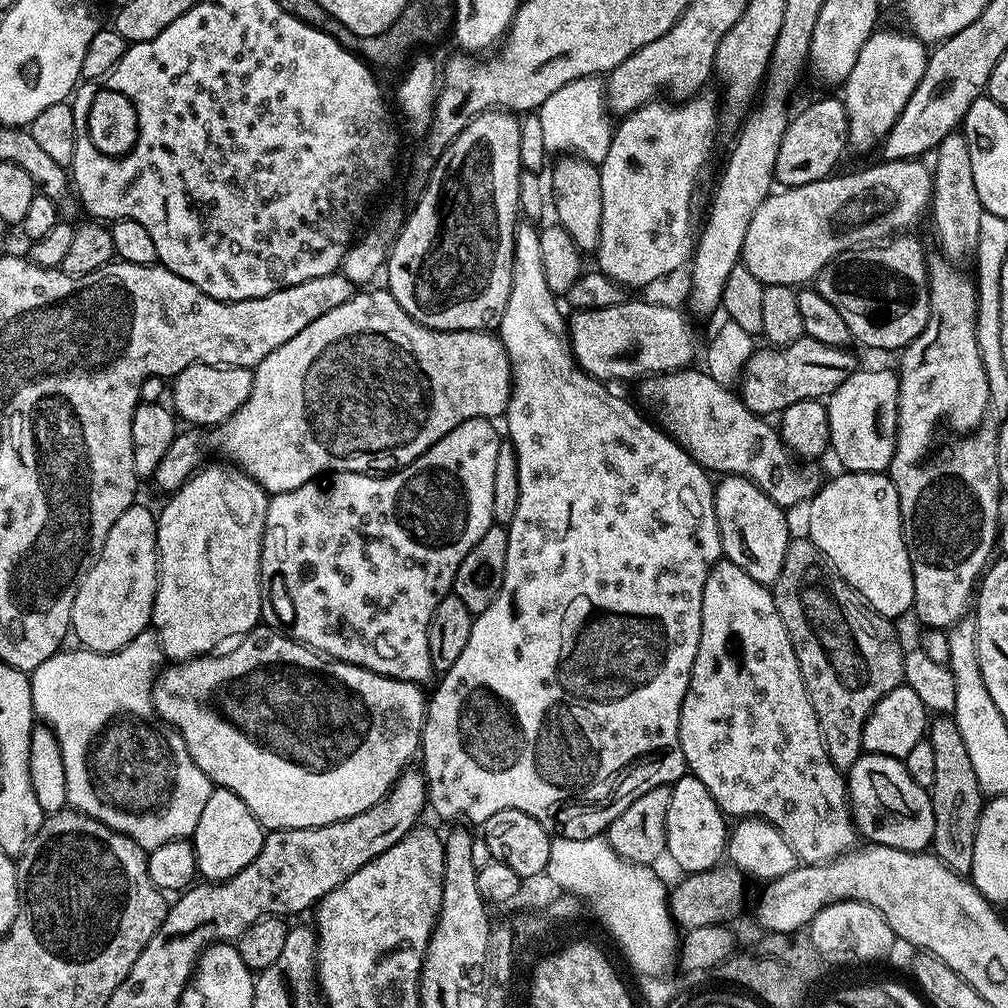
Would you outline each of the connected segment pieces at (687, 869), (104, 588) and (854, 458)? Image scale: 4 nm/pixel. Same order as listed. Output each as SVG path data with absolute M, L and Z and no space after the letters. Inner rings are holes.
M691 774L671 785L670 810L666 810L666 852L681 868L681 873L705 872L717 867L725 859L730 835L729 825L720 807L714 802L710 790Z
M133 504L124 511L122 518L118 518L118 522L114 522L114 526L110 526L110 534L106 534L106 542L96 556L96 561L92 563L92 569L84 575L83 582L78 586L78 594L72 607L70 632L84 643L81 645L89 652L117 652L151 625L158 583L156 516L150 509L143 508L142 504Z
M868 368L848 375L827 397L828 443L831 451L836 451L843 467L850 472L887 473L892 467L892 455L896 449L896 426L900 419L900 378L888 368Z

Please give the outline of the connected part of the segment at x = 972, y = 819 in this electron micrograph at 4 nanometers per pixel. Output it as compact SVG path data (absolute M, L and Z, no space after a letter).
M933 715L926 739L930 746L934 746L934 782L930 789L934 834L930 848L950 870L967 877L974 866L974 834L978 830L978 818L984 809L986 796L977 786L978 778L974 775L965 743L951 715Z

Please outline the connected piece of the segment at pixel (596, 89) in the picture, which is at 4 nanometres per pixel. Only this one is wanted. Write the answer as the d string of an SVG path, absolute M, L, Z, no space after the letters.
M583 76L574 82L566 82L562 90L554 90L550 98L538 109L540 116L540 136L548 148L558 148L562 154L575 154L585 160L599 162L606 158L614 131L613 121L608 121L608 112L604 109L604 88L595 76Z

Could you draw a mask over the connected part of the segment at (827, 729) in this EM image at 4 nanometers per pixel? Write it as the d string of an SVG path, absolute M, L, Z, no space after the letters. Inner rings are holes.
M807 538L789 539L788 549L784 555L784 561L782 562L782 570L778 574L776 583L771 585L770 591L774 602L778 606L778 614L782 618L782 622L786 626L788 636L792 639L792 645L794 646L794 654L798 658L798 666L800 667L800 673L804 679L804 685L808 691L808 700L814 706L814 714L818 718L820 723L820 732L824 736L824 745L828 751L828 757L834 762L834 766L841 770L847 770L854 766L854 762L862 754L862 730L864 729L864 723L866 718L871 714L872 708L884 695L890 690L901 687L904 684L904 654L905 649L900 648L900 636L896 633L896 628L891 619L887 616L879 616L874 609L869 608L861 599L860 595L849 586L846 581L838 574L838 570L830 563L830 561L822 555L818 550L818 546L814 546L812 540Z

